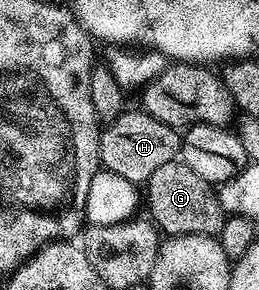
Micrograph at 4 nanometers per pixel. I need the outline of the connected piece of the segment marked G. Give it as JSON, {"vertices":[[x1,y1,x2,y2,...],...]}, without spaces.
{"vertices":[[178,159,171,163,163,163,151,174,151,179,144,182,143,201,149,204,148,216,162,234,171,237,183,235,220,234,223,223,227,220,225,208,219,203,217,189,204,181,191,167]]}

